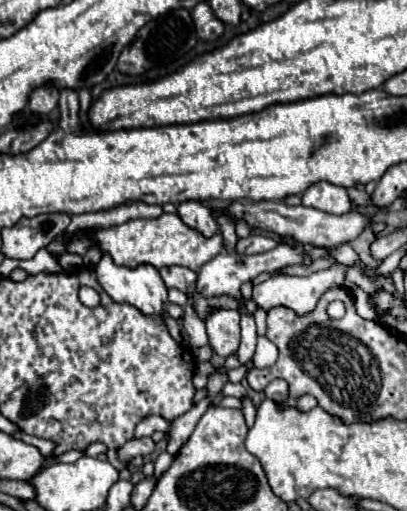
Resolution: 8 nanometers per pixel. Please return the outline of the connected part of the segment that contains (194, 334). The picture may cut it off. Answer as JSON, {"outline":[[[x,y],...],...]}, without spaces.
{"outline":[[[190,298],[190,302],[184,306],[184,318],[182,318],[182,330],[188,334],[190,338],[190,348],[202,348],[208,344],[208,336],[206,336],[206,328],[202,318],[194,312],[194,298]]]}

